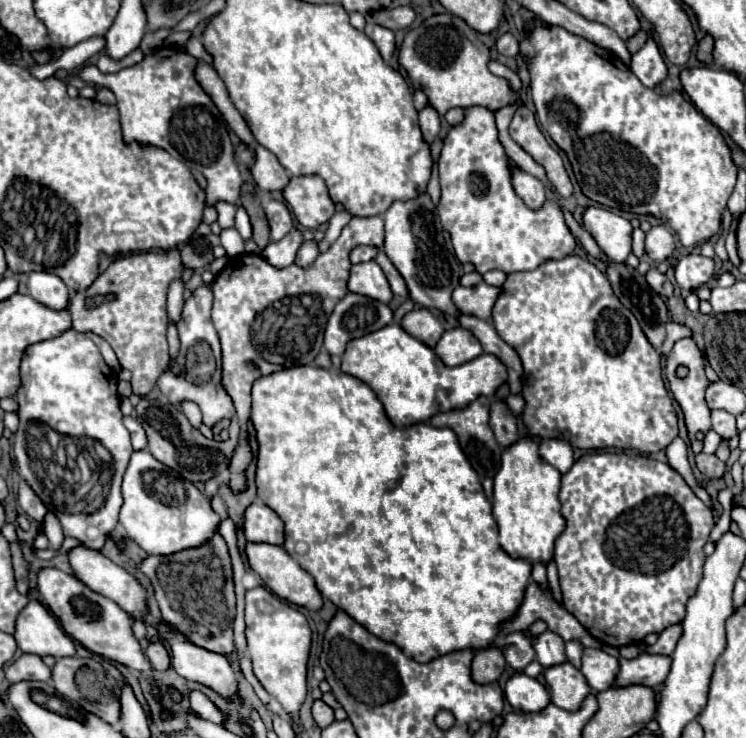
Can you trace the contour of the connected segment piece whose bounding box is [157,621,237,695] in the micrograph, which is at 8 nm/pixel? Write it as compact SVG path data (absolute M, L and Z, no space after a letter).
M161 621L159 627L157 627L157 633L159 633L159 639L161 643L167 643L169 647L169 653L171 653L171 667L185 679L189 681L197 681L201 685L207 685L211 689L215 689L217 693L221 695L233 695L235 689L237 689L237 677L235 677L235 671L231 667L231 663L227 661L225 655L219 655L219 653L213 653L209 649L203 649L199 645L193 645L185 639L185 635L171 623L167 621Z

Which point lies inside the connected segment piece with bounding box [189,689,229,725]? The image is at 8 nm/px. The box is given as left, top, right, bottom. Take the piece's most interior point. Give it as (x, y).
(200, 703)

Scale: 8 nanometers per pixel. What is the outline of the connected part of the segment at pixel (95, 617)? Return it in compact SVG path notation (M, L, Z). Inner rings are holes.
M45 567L39 571L37 591L39 591L43 603L51 609L51 613L57 617L61 627L67 631L67 635L77 639L83 647L87 647L89 651L93 651L105 659L111 659L111 661L123 663L131 669L137 669L141 673L151 669L151 663L147 663L145 655L141 653L139 641L131 633L129 615L121 607L111 603L111 599L89 591L73 575L67 575L63 571L51 569L51 567Z

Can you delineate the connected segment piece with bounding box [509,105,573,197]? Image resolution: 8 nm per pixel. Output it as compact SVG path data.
M521 105L515 115L513 121L509 125L509 135L513 141L517 141L537 163L543 165L547 179L551 183L551 187L561 195L561 197L571 197L573 193L573 185L571 179L565 171L563 159L561 155L547 143L545 135L541 133L537 121L535 121L535 113L531 113L525 105Z

